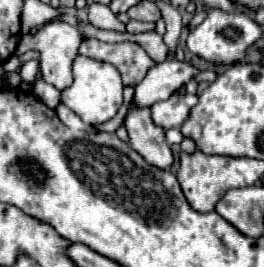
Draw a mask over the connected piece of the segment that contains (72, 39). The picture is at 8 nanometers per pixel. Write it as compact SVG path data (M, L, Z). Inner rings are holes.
M50 21L36 33L20 35L16 49L38 51L42 79L62 91L72 83L72 61L80 43L82 35L76 27L62 21Z

